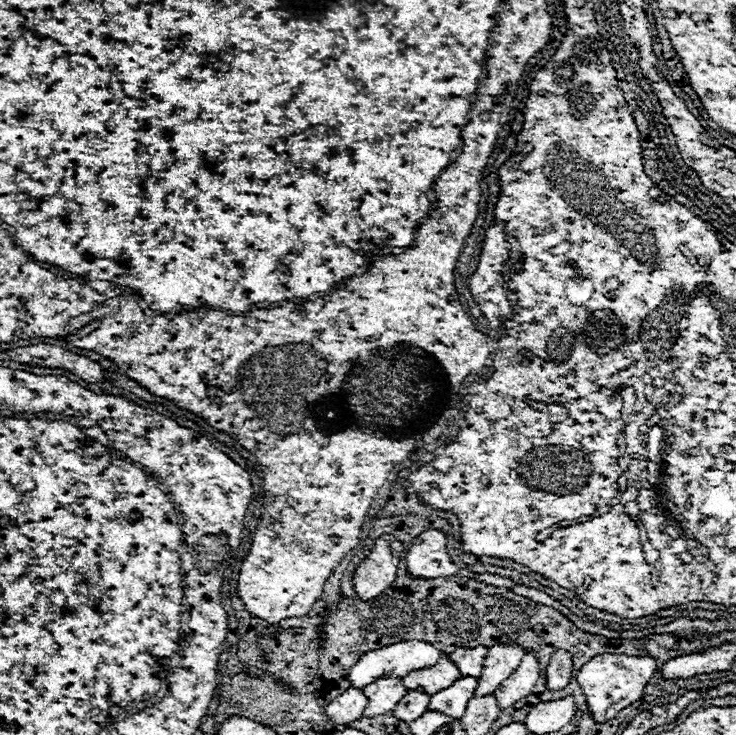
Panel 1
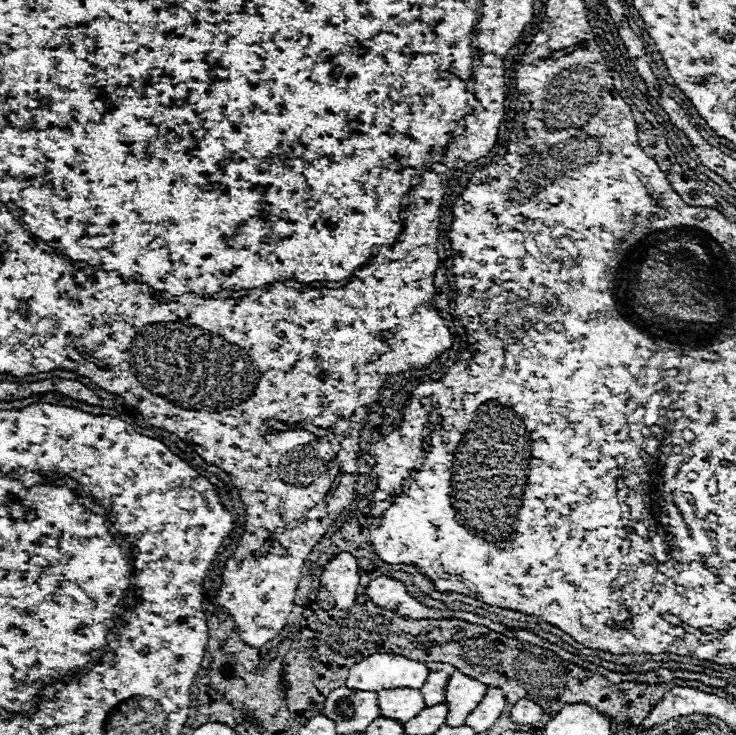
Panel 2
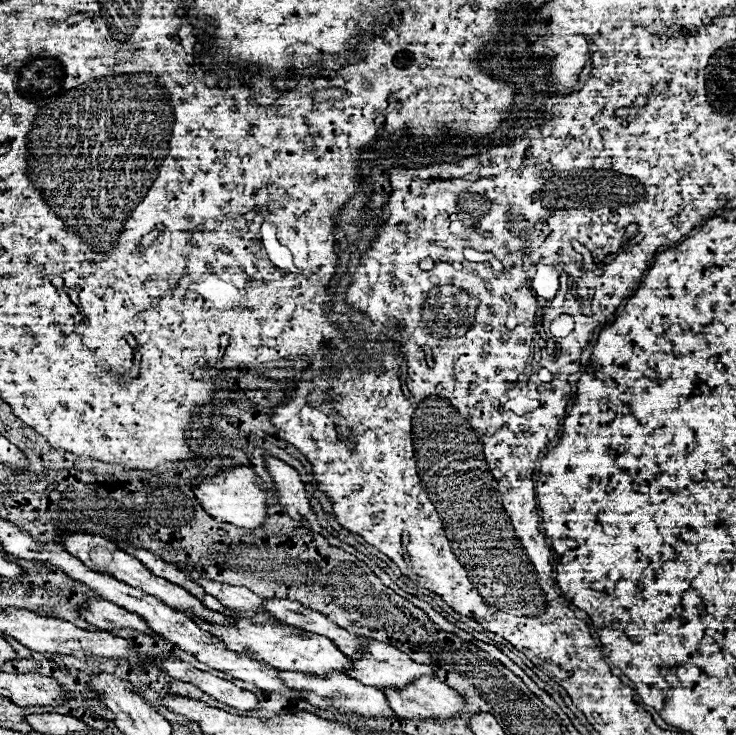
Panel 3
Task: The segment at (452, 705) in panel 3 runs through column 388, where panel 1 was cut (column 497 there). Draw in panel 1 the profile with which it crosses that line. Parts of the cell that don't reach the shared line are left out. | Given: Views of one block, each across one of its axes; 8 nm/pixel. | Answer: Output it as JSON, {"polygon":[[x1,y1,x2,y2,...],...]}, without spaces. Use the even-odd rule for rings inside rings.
{"polygon":[[528,652,528,654,524,654,524,658,522,658,520,666,514,670,514,674,510,678,506,678,500,684,500,688,494,692,500,710,506,710,514,702,532,694,532,688,536,686,538,678,540,678,538,660,532,652]]}

